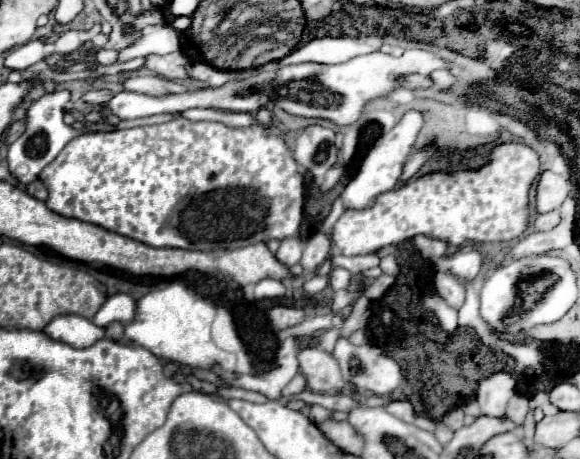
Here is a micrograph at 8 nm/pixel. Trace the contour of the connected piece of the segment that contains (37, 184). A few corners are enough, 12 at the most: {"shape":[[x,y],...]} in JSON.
{"shape":[[33,180],[25,190],[37,200],[47,200],[47,188]]}

